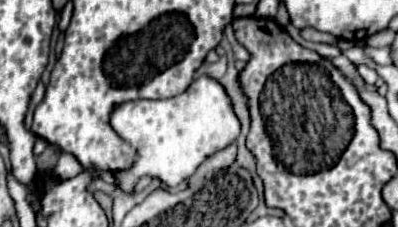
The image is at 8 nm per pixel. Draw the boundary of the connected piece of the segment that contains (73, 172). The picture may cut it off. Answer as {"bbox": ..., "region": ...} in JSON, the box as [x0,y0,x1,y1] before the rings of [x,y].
{"bbox":[52,152,83,180],"region":[[[62,152],[52,174],[55,178],[61,178],[63,180],[76,176],[81,170],[83,170],[83,167],[73,155]]]}

